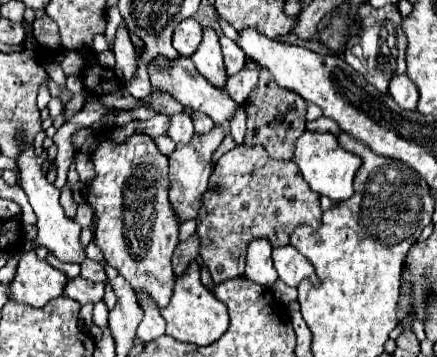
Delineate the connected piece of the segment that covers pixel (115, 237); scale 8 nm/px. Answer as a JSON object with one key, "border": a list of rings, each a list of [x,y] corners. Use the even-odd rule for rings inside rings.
{"border":[[[135,134],[123,144],[103,138],[91,154],[95,164],[95,180],[87,188],[87,202],[95,214],[95,244],[111,264],[133,288],[133,292],[147,294],[157,308],[165,308],[171,300],[175,274],[171,256],[179,244],[179,224],[169,206],[167,156],[163,156],[151,136]]]}

